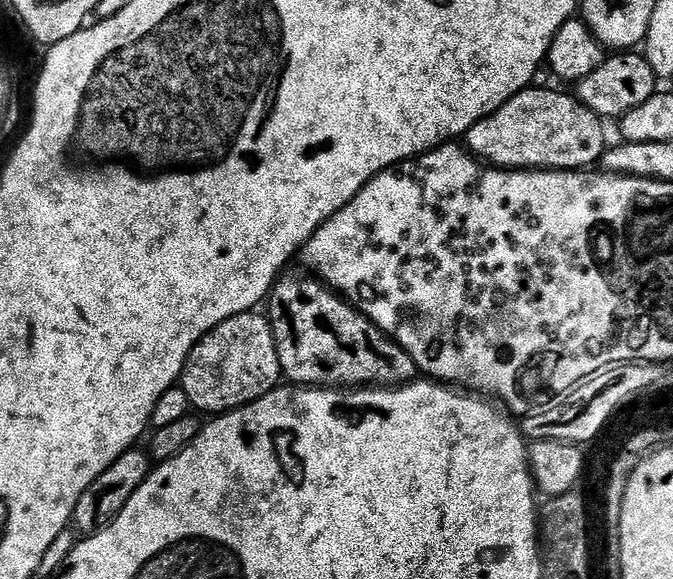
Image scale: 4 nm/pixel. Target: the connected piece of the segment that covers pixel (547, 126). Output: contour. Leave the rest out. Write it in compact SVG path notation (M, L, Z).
M529 86L520 92L514 98L510 98L500 107L497 112L492 112L485 116L483 120L477 122L471 130L466 133L466 148L471 155L479 158L481 161L487 162L489 165L497 168L507 168L509 170L584 170L589 166L595 165L600 157L606 151L606 143L604 144L604 124L605 121L599 116L595 116L582 101L576 99L575 95L564 92L555 92L552 88L536 88L537 86Z

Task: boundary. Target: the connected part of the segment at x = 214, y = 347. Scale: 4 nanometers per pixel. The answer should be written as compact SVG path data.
M260 310L238 314L205 334L188 355L182 373L182 387L189 405L197 413L212 412L208 414L244 408L271 392L281 380L272 321Z

